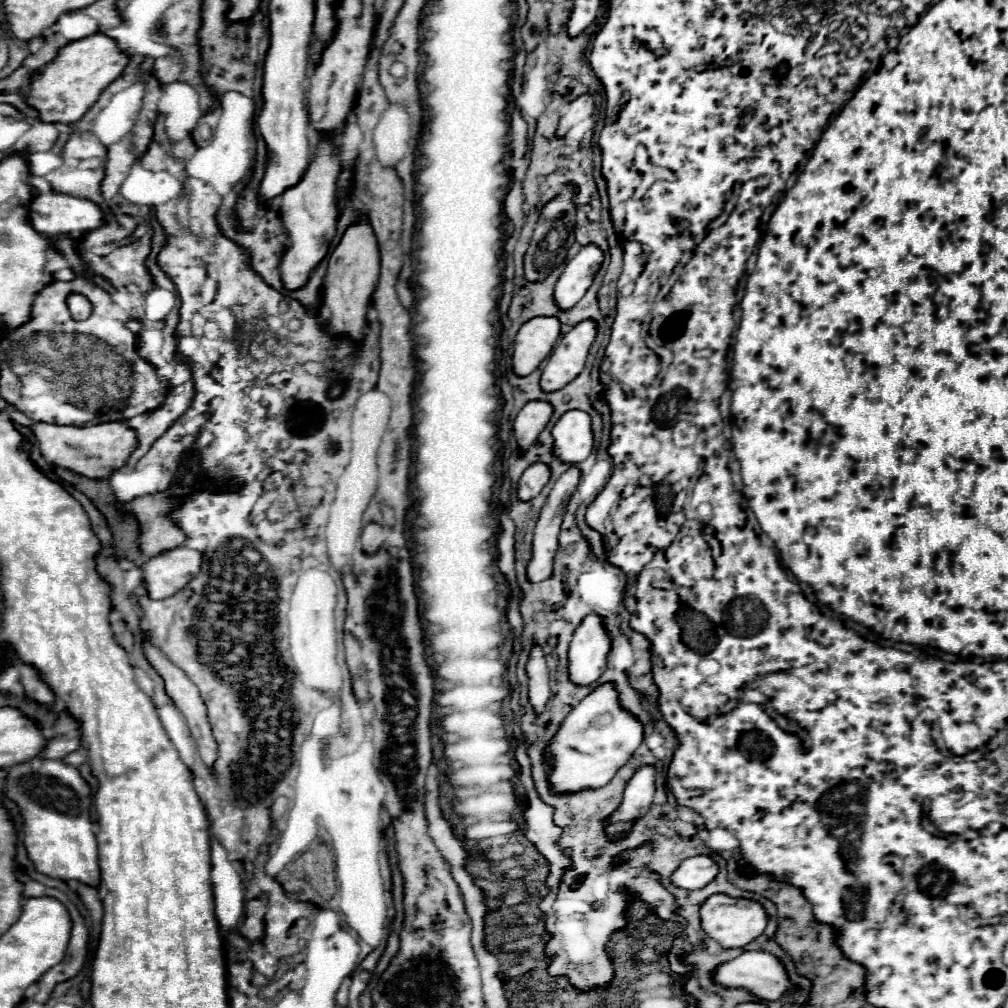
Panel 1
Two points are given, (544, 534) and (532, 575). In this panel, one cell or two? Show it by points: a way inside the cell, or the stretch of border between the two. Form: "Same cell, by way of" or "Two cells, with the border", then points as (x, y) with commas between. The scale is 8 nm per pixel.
Same cell, by way of (541, 555)

